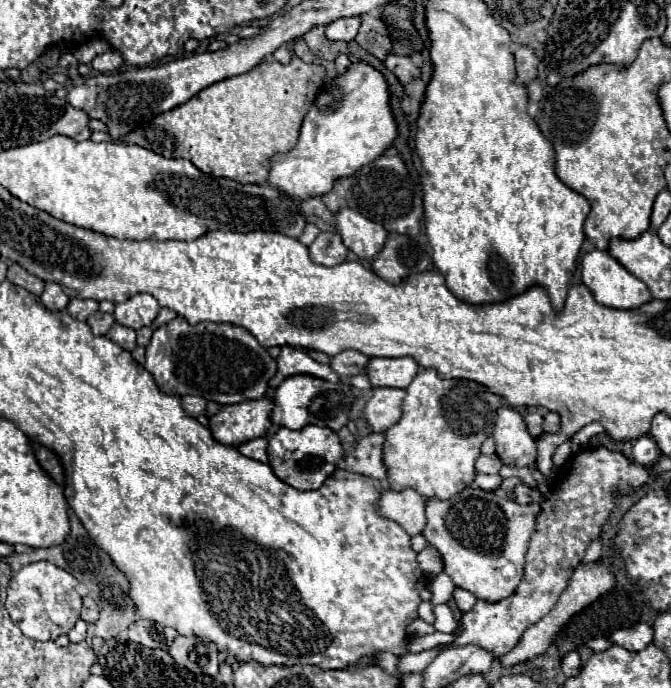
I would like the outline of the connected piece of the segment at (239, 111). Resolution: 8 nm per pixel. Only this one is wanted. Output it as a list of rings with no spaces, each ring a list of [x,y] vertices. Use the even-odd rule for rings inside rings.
[[[294,53],[286,66],[276,60],[268,60],[254,66],[246,74],[238,74],[204,88],[180,108],[160,114],[144,128],[124,136],[124,142],[148,148],[156,154],[162,154],[164,158],[188,158],[196,168],[212,176],[230,178],[240,184],[264,184],[268,182],[270,158],[278,152],[290,152],[296,146],[302,120],[324,80],[326,74],[322,66],[306,64]]]

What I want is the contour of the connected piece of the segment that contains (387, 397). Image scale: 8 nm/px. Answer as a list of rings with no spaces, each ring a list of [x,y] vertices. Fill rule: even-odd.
[[[374,388],[374,394],[364,408],[372,432],[386,432],[400,420],[404,396],[406,392],[400,388]]]

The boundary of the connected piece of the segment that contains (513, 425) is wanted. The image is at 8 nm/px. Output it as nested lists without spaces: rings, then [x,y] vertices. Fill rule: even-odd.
[[[504,406],[498,410],[494,426],[496,454],[506,466],[530,466],[536,460],[536,442],[528,434],[522,414],[516,408]]]

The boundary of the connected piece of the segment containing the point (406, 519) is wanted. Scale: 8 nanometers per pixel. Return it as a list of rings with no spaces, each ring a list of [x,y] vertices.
[[[408,488],[402,492],[384,490],[380,498],[380,514],[398,522],[410,536],[422,534],[426,526],[426,498],[422,498],[416,490]]]

